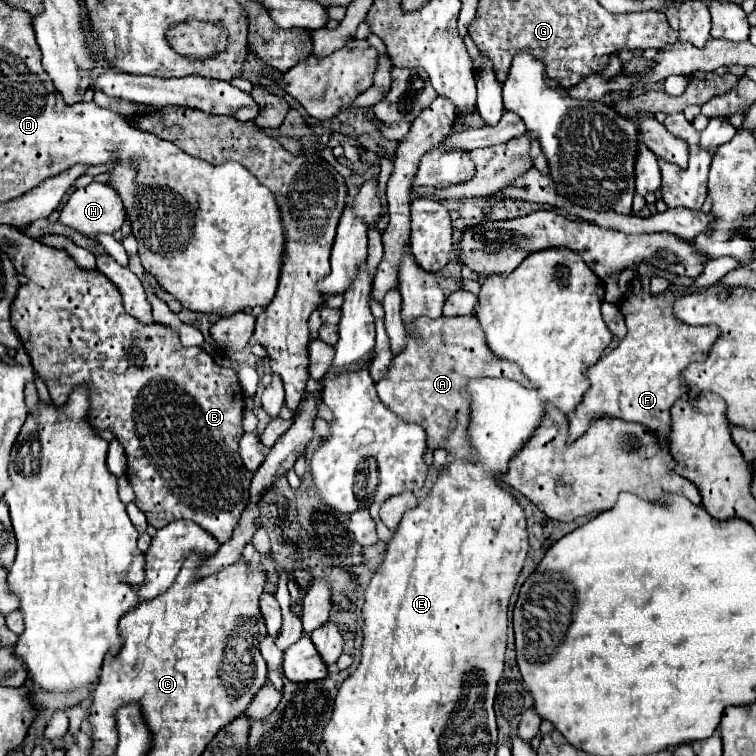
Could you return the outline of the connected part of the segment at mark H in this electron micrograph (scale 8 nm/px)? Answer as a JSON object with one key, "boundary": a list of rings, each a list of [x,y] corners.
{"boundary":[[[91,181],[87,187],[81,187],[81,189],[75,189],[69,197],[69,201],[65,203],[63,211],[61,211],[61,219],[59,219],[61,225],[89,237],[91,241],[99,243],[97,235],[101,233],[107,233],[107,235],[113,235],[121,229],[121,225],[125,223],[125,209],[123,209],[123,203],[119,201],[119,195],[115,193],[115,189],[111,189],[109,185],[105,183],[99,183],[99,181]]]}

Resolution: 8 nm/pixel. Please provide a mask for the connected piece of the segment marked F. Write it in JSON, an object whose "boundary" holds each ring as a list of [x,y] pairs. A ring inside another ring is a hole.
{"boundary":[[[635,277],[629,285],[621,303],[621,313],[627,323],[627,335],[619,345],[595,365],[587,369],[591,387],[587,389],[579,409],[569,417],[569,437],[567,445],[575,443],[595,419],[615,417],[631,423],[645,425],[663,449],[669,447],[671,433],[671,407],[675,401],[687,397],[687,389],[681,383],[681,371],[693,361],[705,361],[707,353],[719,337],[719,329],[691,327],[673,319],[671,305],[677,299],[673,293],[665,291],[661,295],[649,293],[649,277]]]}

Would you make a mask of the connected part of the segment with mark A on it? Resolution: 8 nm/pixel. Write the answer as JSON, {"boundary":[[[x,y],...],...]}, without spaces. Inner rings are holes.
{"boundary":[[[417,317],[411,321],[411,331],[407,331],[405,339],[405,349],[393,355],[385,377],[375,383],[381,403],[399,417],[421,425],[427,433],[429,449],[445,447],[453,453],[453,457],[469,457],[471,447],[465,441],[469,425],[469,405],[465,393],[467,381],[471,377],[485,375],[523,381],[519,367],[491,357],[477,317]],[[453,417],[457,419],[457,427],[455,431],[449,431]]]}

